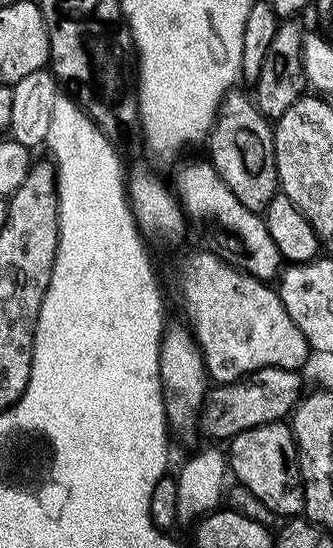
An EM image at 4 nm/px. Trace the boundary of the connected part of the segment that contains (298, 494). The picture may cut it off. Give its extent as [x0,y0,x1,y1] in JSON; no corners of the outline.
[226,421,304,516]

